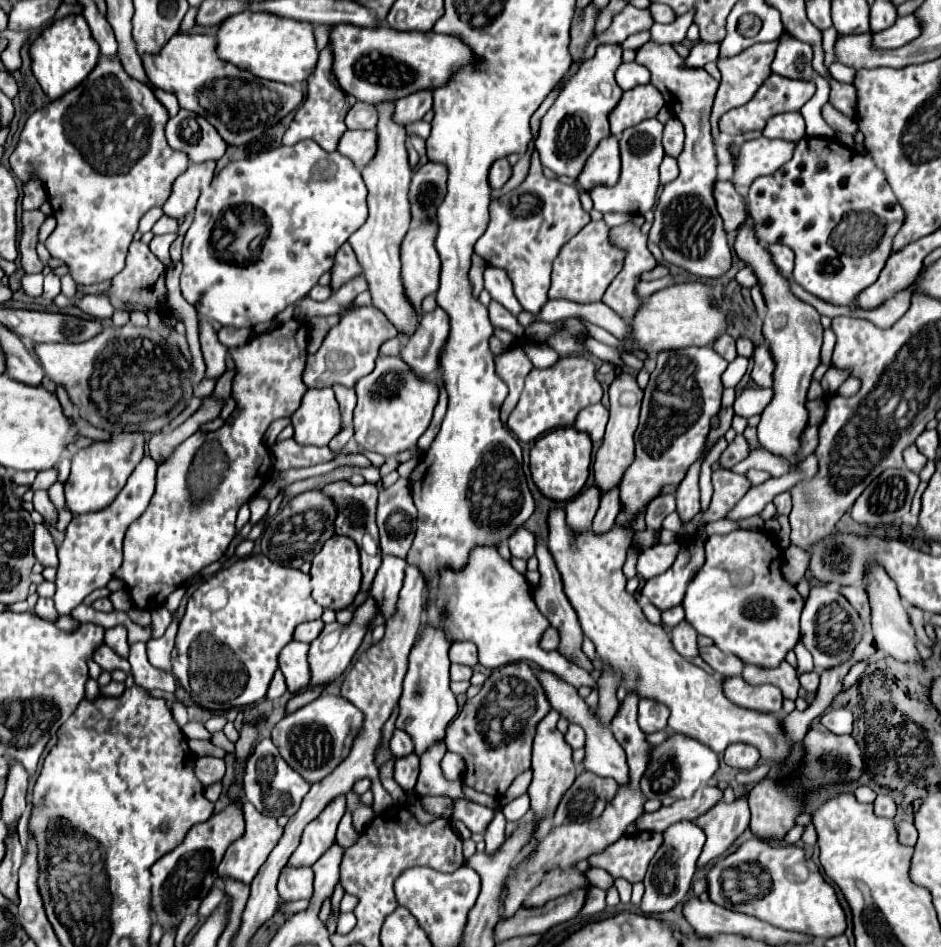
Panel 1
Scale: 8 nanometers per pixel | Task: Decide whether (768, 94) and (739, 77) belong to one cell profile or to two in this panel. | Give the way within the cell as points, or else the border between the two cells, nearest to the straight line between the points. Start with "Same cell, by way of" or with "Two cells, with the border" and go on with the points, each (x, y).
Two cells, with the border (725, 115), (731, 109), (746, 105), (746, 102), (749, 102), (755, 96), (755, 93), (757, 93), (765, 79), (772, 72)

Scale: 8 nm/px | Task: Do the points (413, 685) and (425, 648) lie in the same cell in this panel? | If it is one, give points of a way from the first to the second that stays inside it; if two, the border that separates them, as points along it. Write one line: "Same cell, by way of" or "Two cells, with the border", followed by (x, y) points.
Same cell, by way of (412, 665)

